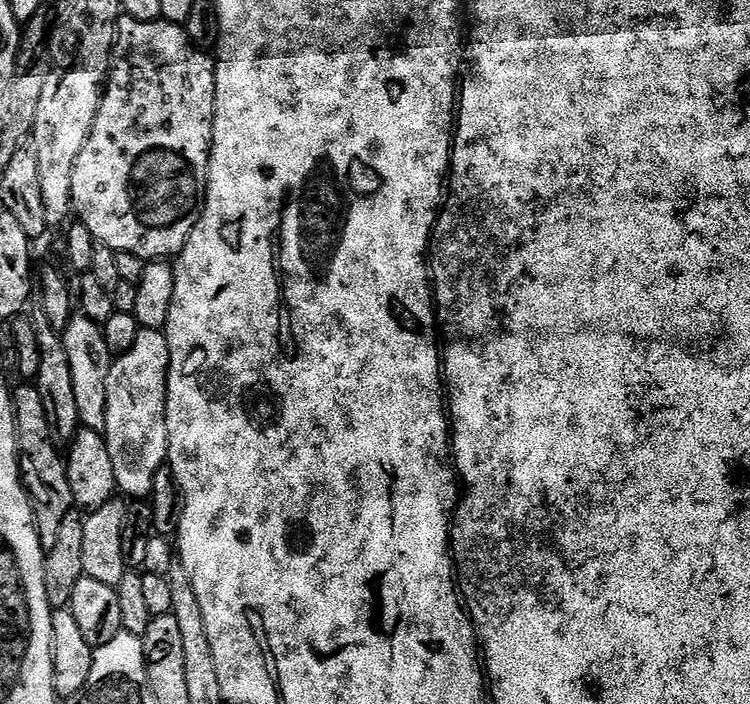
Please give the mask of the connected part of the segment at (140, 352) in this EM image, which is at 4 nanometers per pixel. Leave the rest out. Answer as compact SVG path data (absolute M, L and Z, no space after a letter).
M141 328L134 346L112 362L110 382L106 382L106 426L102 435L110 450L116 487L128 498L151 497L154 474L165 467L168 459L166 398L169 366L168 340L158 328Z

